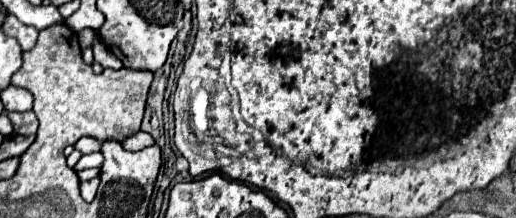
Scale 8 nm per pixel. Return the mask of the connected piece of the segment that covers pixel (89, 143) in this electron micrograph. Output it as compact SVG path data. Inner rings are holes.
M82 137L76 141L74 145L80 153L92 153L92 151L100 151L100 141L94 137Z

